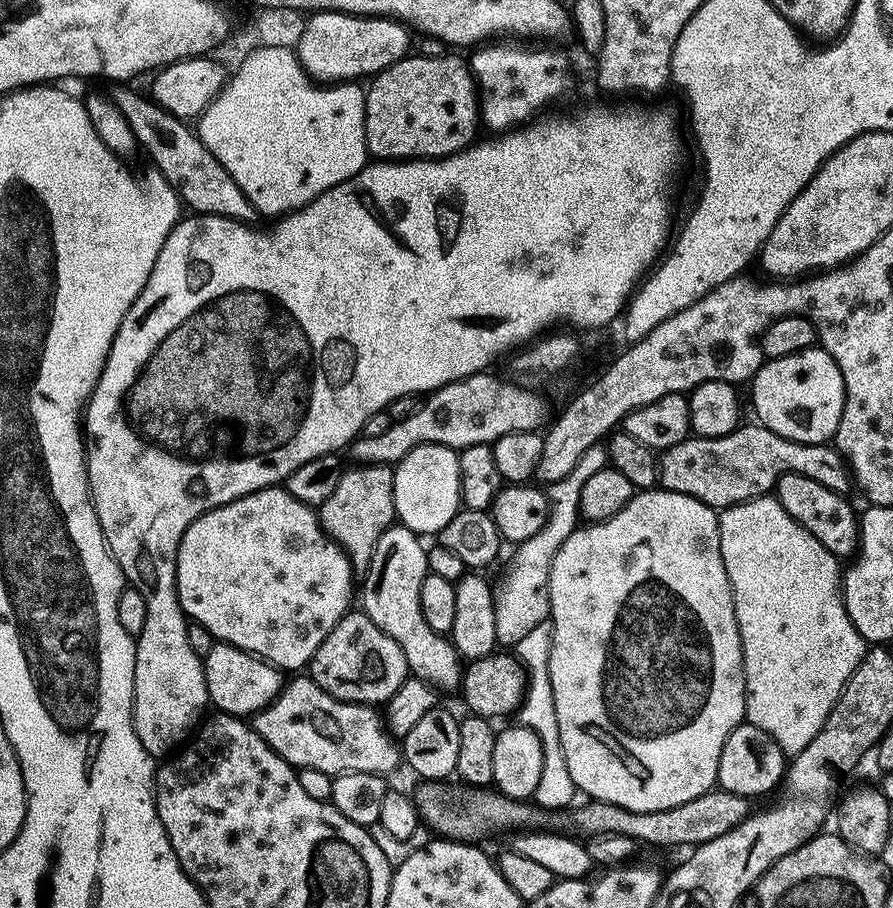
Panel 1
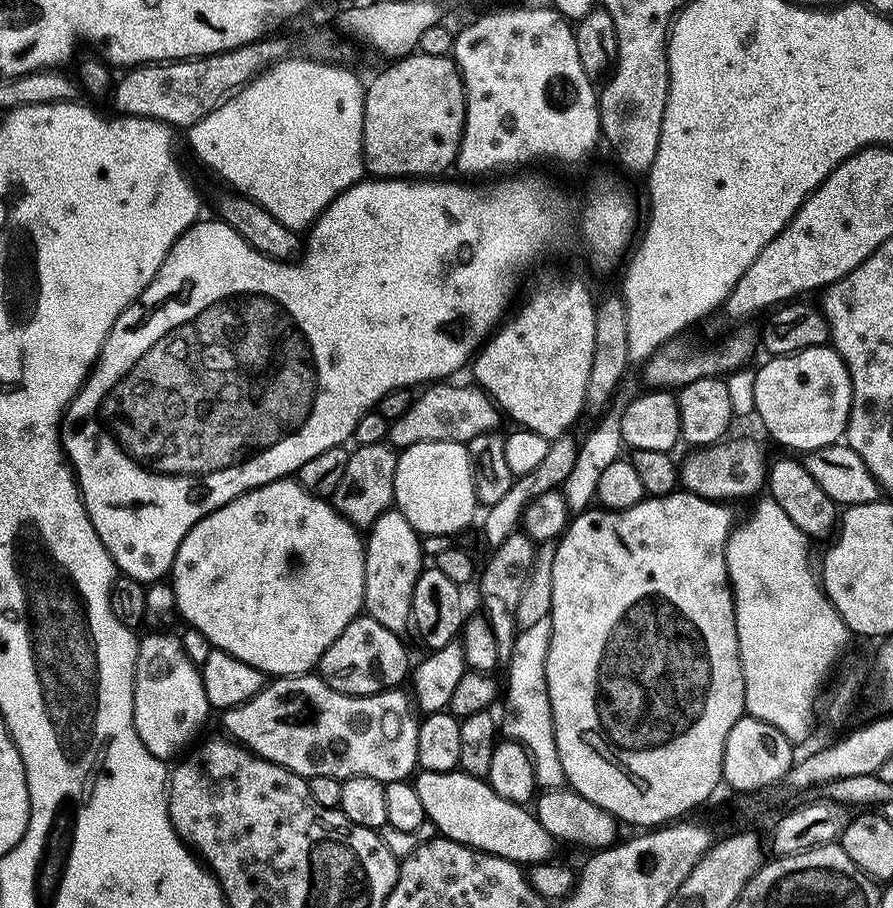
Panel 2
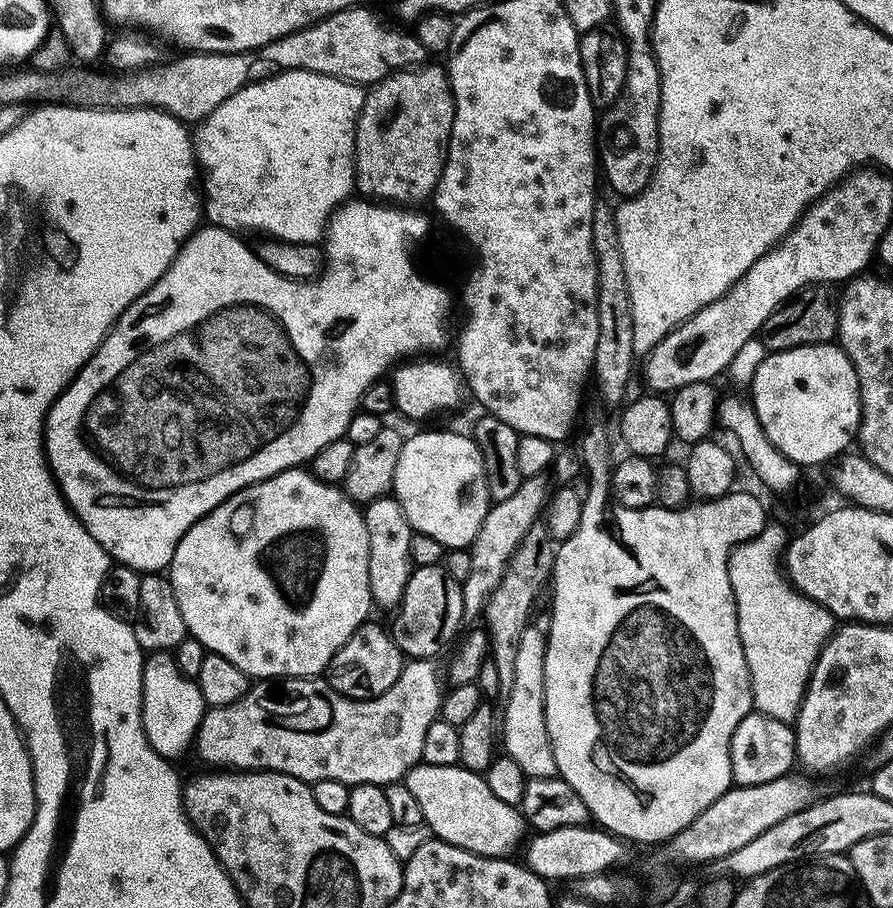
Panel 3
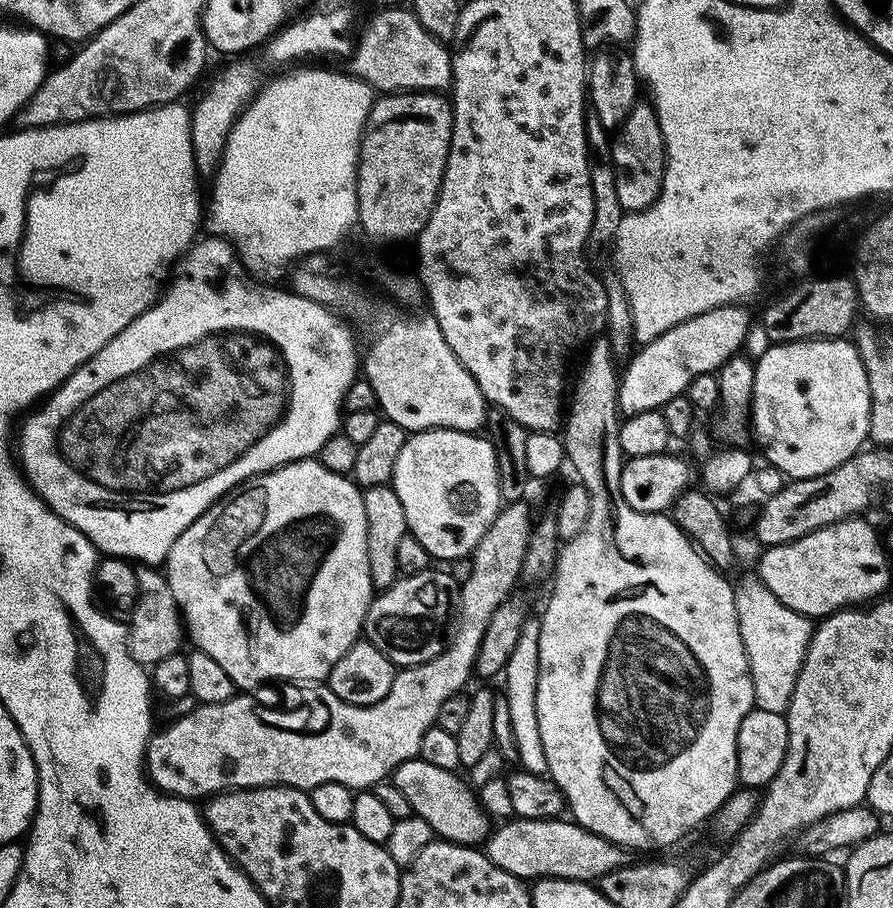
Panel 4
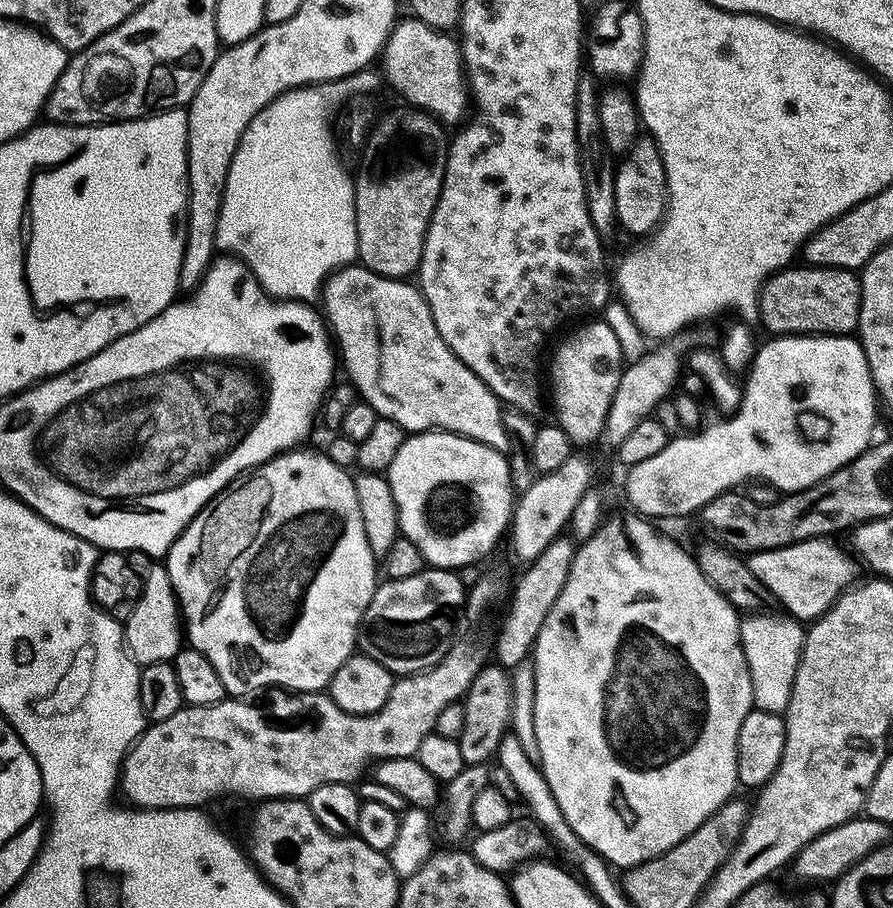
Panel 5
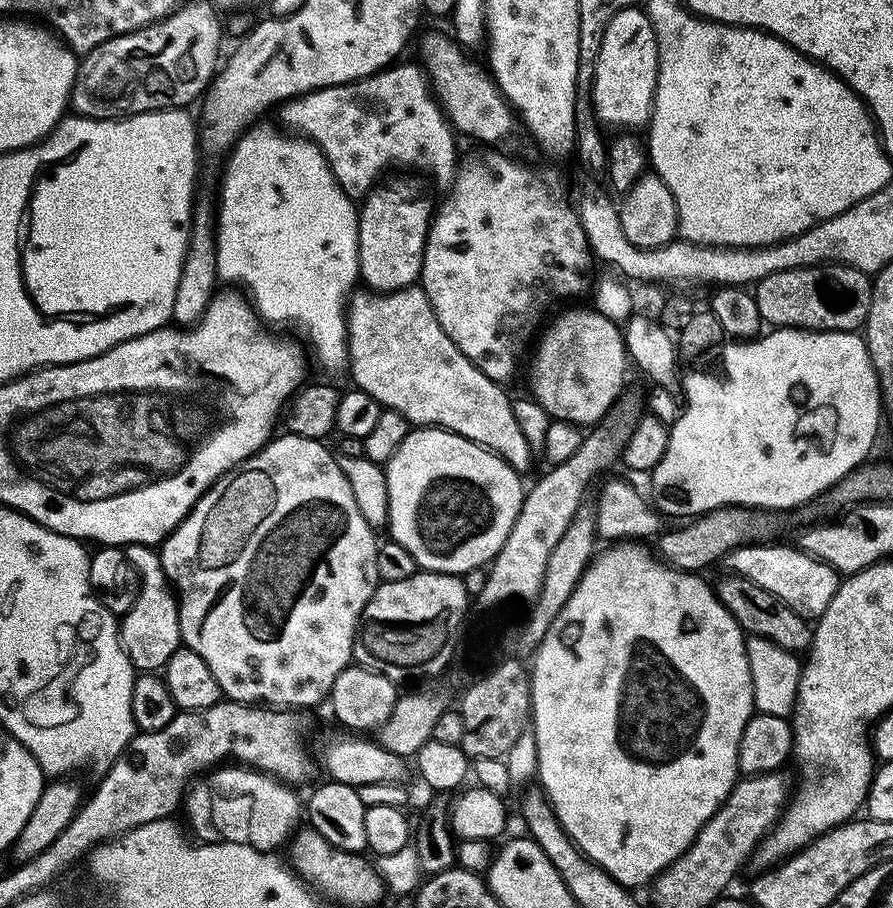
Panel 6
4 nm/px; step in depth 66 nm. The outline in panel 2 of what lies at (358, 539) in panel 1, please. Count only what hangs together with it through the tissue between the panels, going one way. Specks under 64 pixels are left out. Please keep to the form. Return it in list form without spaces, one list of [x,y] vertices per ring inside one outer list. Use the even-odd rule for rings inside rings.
[[[387,443],[357,447],[352,452],[350,467],[342,478],[342,486],[338,486],[334,497],[336,511],[355,524],[357,529],[371,529],[372,523],[395,505],[399,461],[397,449]]]

